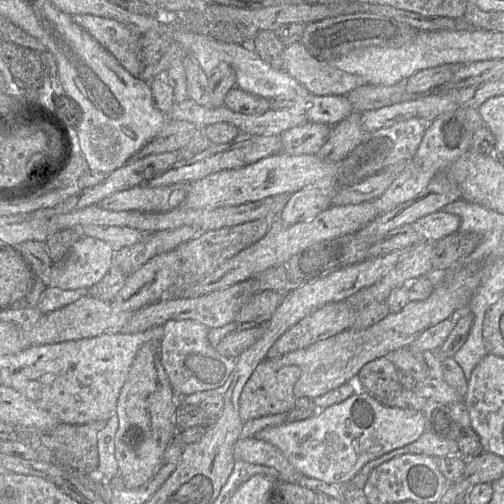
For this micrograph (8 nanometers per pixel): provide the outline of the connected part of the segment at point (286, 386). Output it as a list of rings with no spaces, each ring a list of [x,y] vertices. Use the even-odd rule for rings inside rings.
[[[484,261],[468,262],[450,271],[445,280],[434,286],[428,298],[409,301],[401,311],[390,313],[370,327],[348,329],[306,348],[272,359],[265,358],[255,368],[241,393],[239,407],[242,422],[289,411],[300,397],[315,398],[353,381],[368,362],[401,347],[409,347],[426,329],[466,310],[483,276]]]

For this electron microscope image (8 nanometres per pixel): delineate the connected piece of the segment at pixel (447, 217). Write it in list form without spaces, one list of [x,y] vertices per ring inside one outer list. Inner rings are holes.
[[[437,211],[416,220],[412,226],[424,241],[437,241],[458,231],[460,217],[445,211]]]

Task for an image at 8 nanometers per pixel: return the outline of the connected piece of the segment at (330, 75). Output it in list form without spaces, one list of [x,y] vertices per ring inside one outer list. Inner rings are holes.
[[[301,41],[285,46],[282,58],[283,69],[315,95],[345,96],[367,84],[362,76],[344,72],[325,60],[318,60]]]

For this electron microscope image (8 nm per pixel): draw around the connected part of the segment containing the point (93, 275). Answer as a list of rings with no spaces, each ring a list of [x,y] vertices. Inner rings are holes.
[[[82,237],[73,244],[61,262],[52,263],[48,286],[87,291],[107,274],[113,254],[108,243]]]

